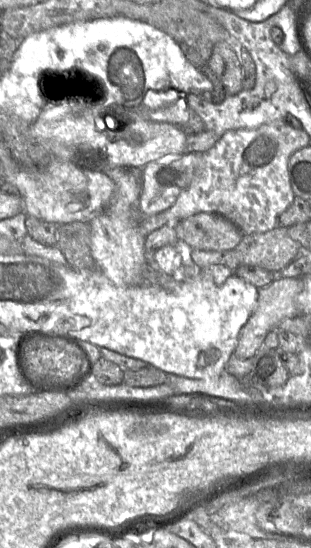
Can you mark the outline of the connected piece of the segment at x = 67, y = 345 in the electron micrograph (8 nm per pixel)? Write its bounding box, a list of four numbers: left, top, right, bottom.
[23,335,88,390]

